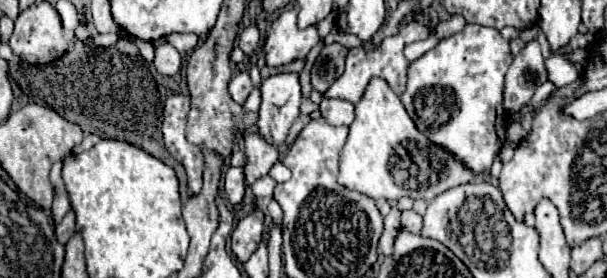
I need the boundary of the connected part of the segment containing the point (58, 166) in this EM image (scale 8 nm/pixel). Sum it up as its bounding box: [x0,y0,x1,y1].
[50,162,70,224]

